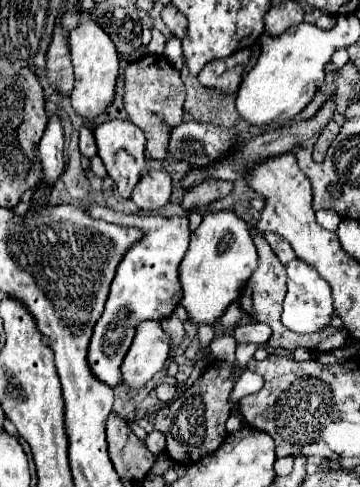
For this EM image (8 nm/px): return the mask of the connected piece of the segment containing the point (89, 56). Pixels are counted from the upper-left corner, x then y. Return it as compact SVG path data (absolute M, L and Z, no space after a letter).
M89 18L69 34L69 54L75 68L75 86L71 92L73 110L85 120L95 120L97 116L107 112L107 108L115 98L120 56L111 38L107 38L107 34L99 28L99 24Z

